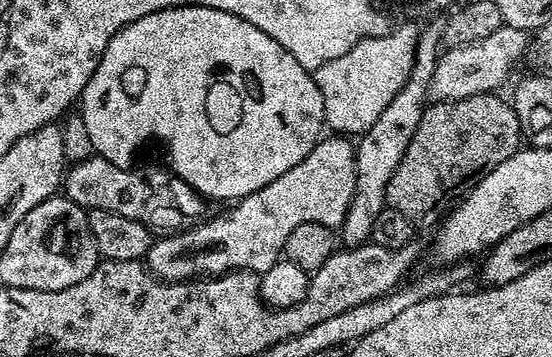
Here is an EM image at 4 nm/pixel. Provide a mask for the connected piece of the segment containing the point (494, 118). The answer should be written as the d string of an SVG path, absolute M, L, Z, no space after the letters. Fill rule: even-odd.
M482 92L460 100L428 103L417 130L413 130L405 158L389 178L386 207L405 214L413 225L438 225L460 197L520 148L517 114L499 94Z

